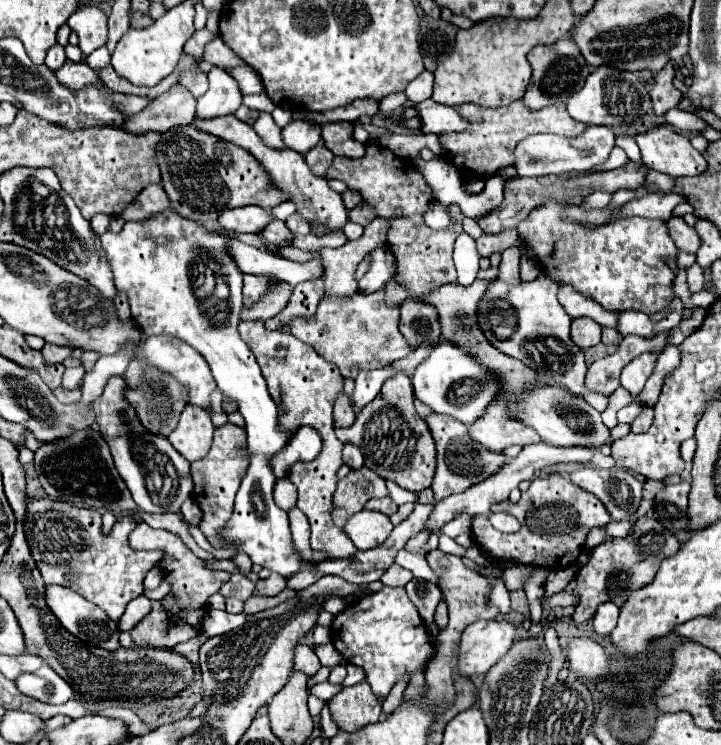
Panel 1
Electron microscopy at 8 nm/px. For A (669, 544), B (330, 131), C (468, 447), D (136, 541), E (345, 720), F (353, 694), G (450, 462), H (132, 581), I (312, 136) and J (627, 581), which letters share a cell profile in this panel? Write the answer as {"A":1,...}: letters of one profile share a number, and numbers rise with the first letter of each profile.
{"A":1,"B":2,"C":3,"D":4,"E":5,"F":5,"G":3,"H":6,"I":7,"J":1}

